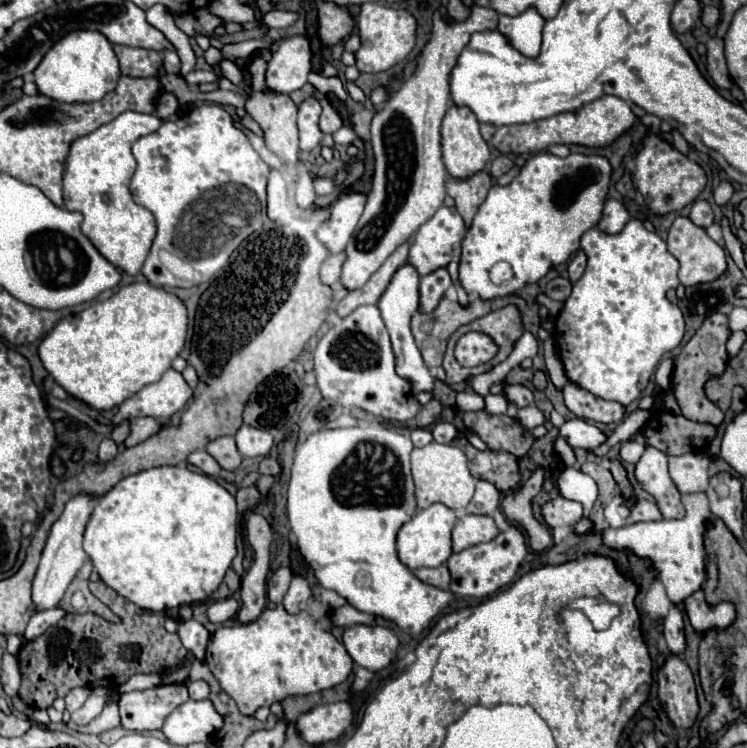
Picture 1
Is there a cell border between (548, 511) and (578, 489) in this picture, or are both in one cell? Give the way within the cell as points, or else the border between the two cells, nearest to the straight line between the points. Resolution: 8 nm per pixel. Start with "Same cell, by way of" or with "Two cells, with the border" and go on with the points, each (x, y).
Two cells, with the border (557, 494), (559, 496), (565, 497), (566, 499), (569, 499), (570, 501), (577, 501), (583, 507), (583, 517), (572, 528)

